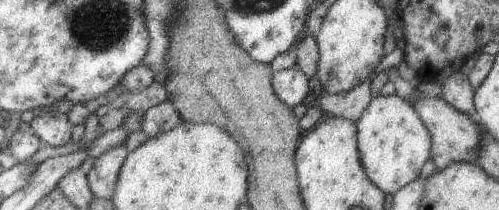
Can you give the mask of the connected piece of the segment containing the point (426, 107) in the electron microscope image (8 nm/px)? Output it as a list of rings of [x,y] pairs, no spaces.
[[[418,94],[410,100],[415,114],[423,122],[431,140],[430,158],[433,159],[436,170],[443,170],[449,162],[476,163],[479,154],[479,134],[481,127],[475,117],[461,113],[452,108],[442,98]]]

